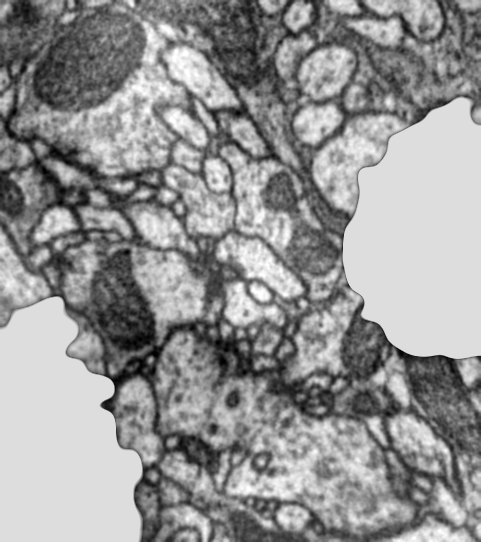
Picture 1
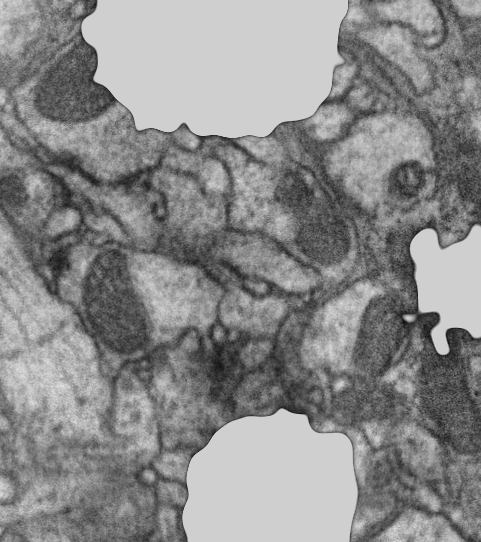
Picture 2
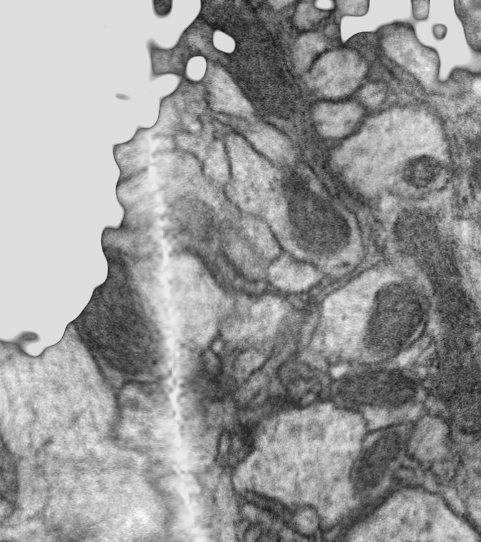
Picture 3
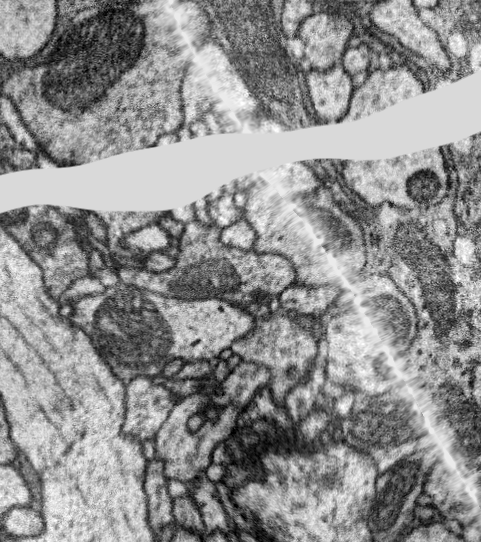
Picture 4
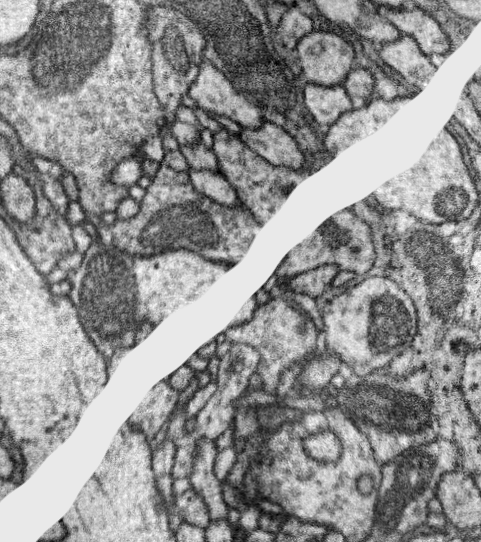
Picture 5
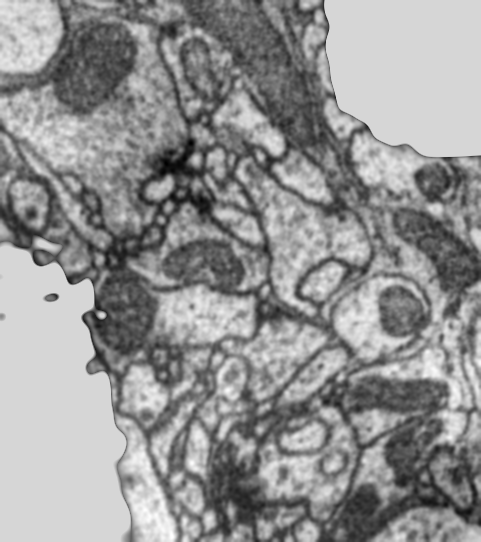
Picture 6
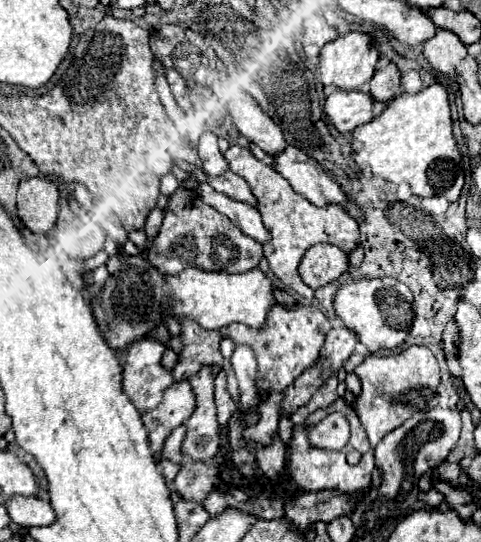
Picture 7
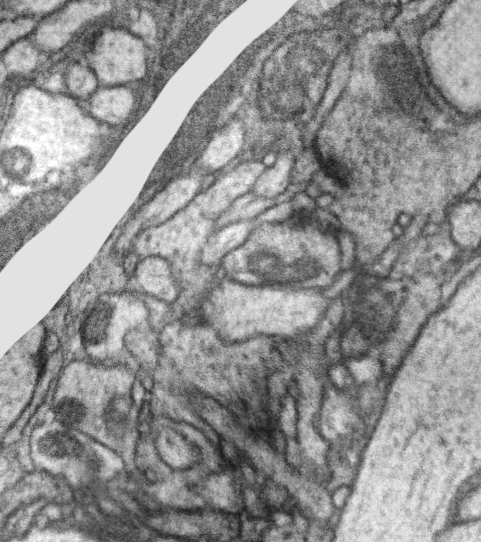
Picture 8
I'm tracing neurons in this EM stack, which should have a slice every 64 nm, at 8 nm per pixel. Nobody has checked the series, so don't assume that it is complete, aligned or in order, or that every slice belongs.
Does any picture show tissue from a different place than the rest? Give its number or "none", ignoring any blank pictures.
none

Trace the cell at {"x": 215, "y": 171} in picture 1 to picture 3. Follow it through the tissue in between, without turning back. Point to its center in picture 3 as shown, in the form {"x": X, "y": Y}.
{"x": 216, "y": 167}

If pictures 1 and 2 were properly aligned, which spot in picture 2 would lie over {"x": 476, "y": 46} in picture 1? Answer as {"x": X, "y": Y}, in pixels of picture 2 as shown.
{"x": 475, "y": 53}

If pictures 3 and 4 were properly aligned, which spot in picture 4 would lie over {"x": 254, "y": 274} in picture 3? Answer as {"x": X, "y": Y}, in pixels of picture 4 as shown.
{"x": 267, "y": 299}

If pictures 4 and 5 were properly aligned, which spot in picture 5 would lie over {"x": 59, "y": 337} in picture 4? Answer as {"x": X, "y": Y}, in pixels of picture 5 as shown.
{"x": 51, "y": 320}

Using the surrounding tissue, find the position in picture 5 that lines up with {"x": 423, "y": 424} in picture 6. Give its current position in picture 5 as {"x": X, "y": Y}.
{"x": 426, "y": 450}

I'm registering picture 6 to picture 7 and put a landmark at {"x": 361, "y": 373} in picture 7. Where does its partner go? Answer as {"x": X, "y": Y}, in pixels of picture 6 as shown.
{"x": 357, "y": 379}

